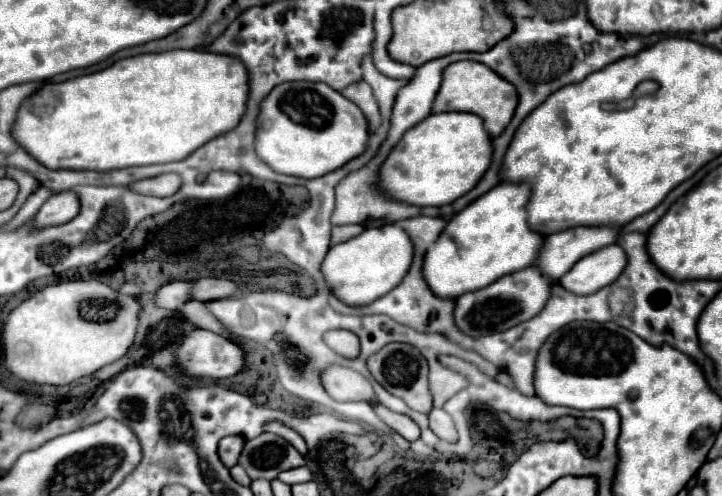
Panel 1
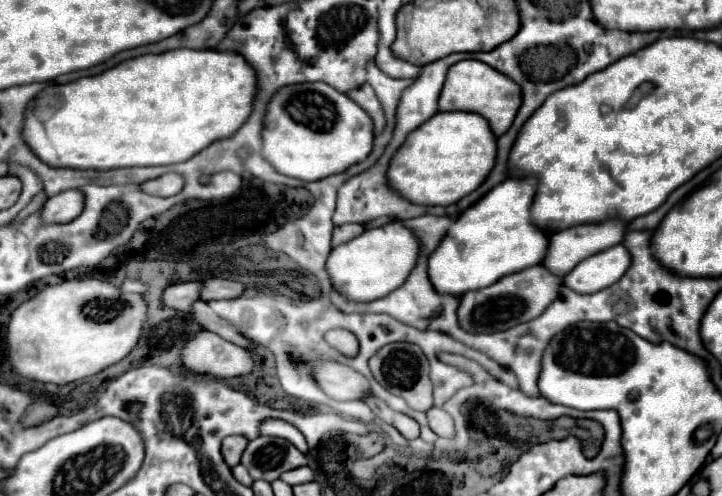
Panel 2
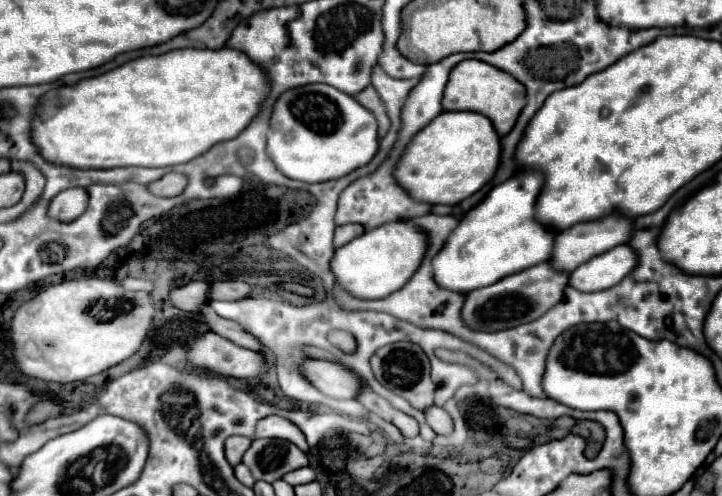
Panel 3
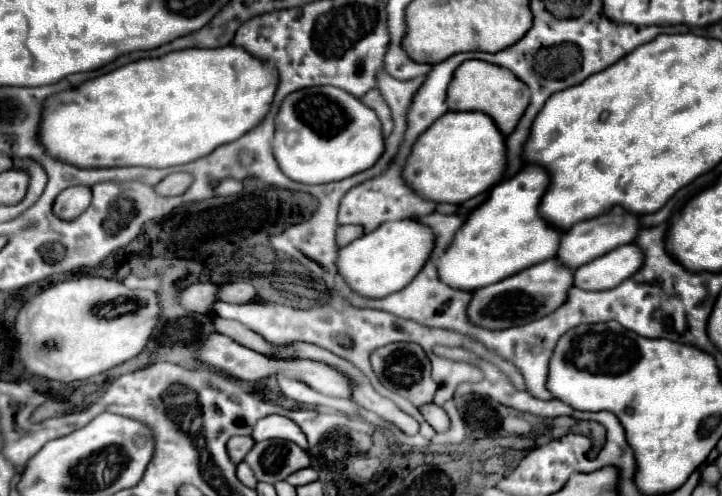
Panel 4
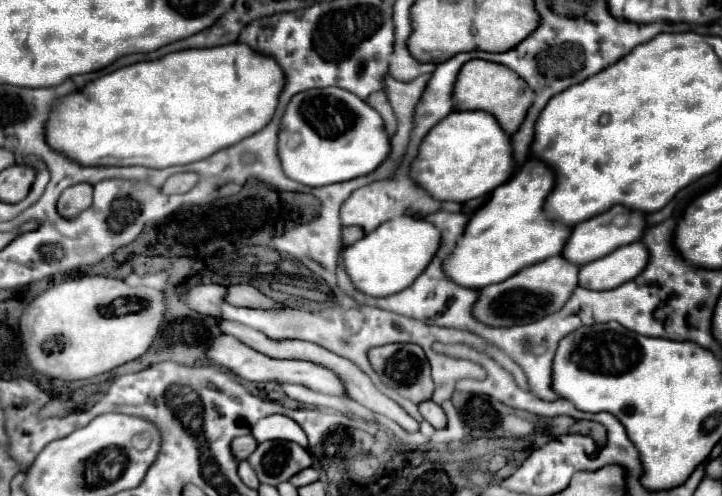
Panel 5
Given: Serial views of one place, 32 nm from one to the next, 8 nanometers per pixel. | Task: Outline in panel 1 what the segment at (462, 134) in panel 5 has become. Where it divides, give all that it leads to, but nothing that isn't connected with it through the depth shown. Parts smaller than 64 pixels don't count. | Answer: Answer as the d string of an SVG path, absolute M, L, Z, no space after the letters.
M462 112L432 114L408 130L384 162L384 184L400 200L420 206L446 206L470 192L492 162L492 138L480 116Z

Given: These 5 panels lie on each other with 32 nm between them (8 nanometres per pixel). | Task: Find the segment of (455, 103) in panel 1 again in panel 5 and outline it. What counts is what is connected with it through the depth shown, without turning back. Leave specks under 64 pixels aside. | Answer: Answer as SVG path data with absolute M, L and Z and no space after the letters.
M470 60L460 70L452 102L456 110L484 110L494 114L500 126L508 134L514 134L524 122L526 112L534 102L534 92L516 72L506 68L504 64L496 64L488 60Z

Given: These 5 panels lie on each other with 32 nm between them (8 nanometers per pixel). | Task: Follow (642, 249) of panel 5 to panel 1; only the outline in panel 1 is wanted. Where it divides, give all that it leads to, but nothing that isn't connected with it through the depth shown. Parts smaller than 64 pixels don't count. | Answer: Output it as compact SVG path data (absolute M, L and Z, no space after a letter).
M612 244L576 262L574 268L566 272L564 278L560 278L560 284L570 292L592 294L612 284L622 274L626 264L626 252L618 244Z

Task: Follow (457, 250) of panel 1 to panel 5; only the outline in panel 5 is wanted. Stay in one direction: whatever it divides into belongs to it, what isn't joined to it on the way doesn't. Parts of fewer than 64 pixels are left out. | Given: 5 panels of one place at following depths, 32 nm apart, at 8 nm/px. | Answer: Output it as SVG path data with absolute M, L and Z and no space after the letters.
M530 158L518 174L496 188L490 200L472 216L452 256L444 260L444 274L464 288L484 288L514 276L526 266L562 252L572 228L544 212L546 198L556 186L554 170L542 160Z

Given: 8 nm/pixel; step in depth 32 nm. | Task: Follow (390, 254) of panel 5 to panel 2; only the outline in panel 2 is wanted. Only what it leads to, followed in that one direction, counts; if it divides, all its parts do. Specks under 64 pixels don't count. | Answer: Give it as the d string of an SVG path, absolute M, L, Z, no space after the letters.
M390 222L382 228L366 230L364 234L356 236L354 240L338 246L332 250L328 258L328 274L332 284L338 292L344 292L350 300L376 300L388 296L392 290L400 288L406 276L416 266L420 254L420 240L418 236L399 222Z

